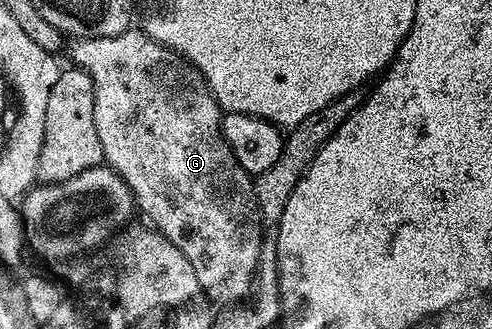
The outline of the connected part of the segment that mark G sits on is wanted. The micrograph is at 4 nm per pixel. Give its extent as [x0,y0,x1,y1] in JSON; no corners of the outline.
[71,27,263,306]

